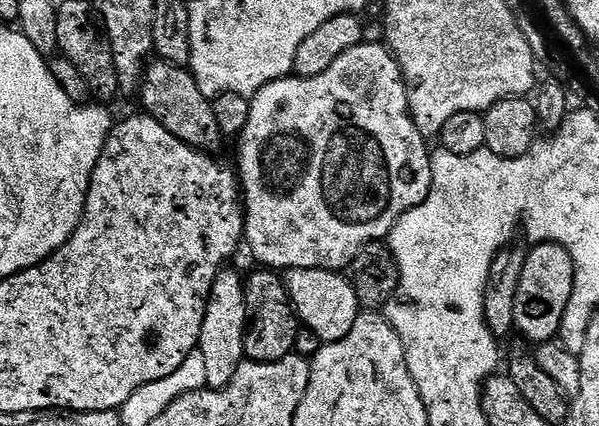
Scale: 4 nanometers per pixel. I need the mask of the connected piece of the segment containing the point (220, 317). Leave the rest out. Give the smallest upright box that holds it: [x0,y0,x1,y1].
[197,267,247,389]

